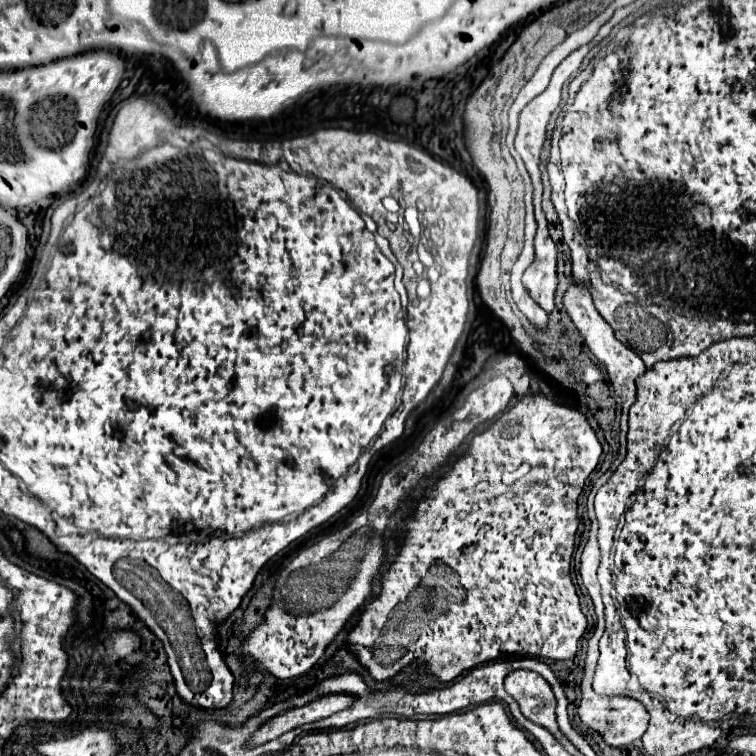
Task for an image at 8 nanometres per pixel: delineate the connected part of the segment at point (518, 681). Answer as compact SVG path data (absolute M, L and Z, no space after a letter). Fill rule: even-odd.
M514 670L504 680L506 692L518 702L522 714L534 724L544 726L552 734L558 734L560 728L556 724L556 700L550 684L530 670Z

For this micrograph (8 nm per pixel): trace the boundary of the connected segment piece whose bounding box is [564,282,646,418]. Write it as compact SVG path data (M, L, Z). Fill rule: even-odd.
M572 282L572 286L568 288L566 296L564 296L564 306L566 306L566 312L568 316L572 318L572 322L576 324L576 328L580 330L580 334L584 336L586 340L586 346L590 348L590 352L604 364L604 368L608 370L608 376L610 376L610 384L614 388L614 392L620 396L622 400L622 418L626 418L630 406L636 402L636 386L634 386L634 380L638 376L642 376L646 372L646 366L644 362L640 360L640 356L636 352L632 352L630 348L626 348L622 342L618 342L614 338L614 332L610 328L610 324L598 314L598 310L594 308L592 304L592 298L590 298L590 292L582 286L578 286L576 282Z

